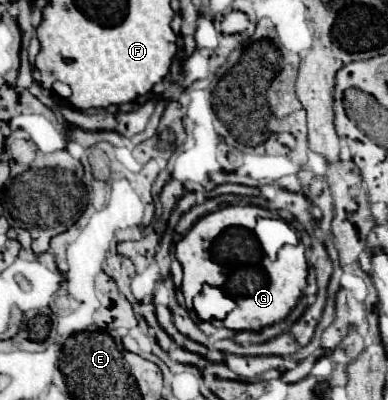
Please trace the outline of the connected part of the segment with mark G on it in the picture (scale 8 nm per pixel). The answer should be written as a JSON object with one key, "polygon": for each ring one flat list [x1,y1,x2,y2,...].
{"polygon":[[235,205,207,213,175,247,175,257,183,267,181,291,189,309,191,299,205,283,223,287,237,301,237,307,223,321,213,321,213,325,223,325,235,331,261,331,263,327,283,321,307,287,309,265,303,243,281,247,277,259,269,259,261,251,253,233,257,217,271,217,271,211,257,205]]}

